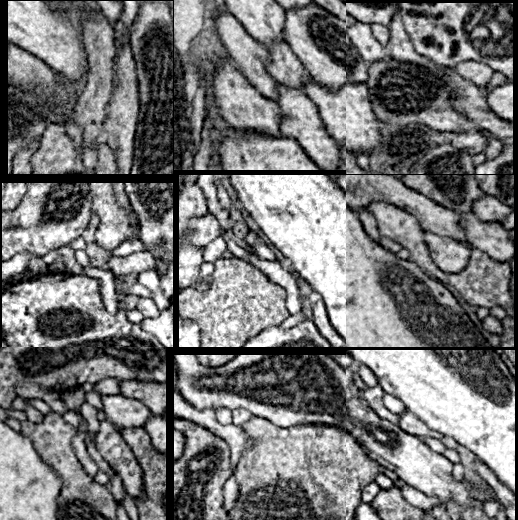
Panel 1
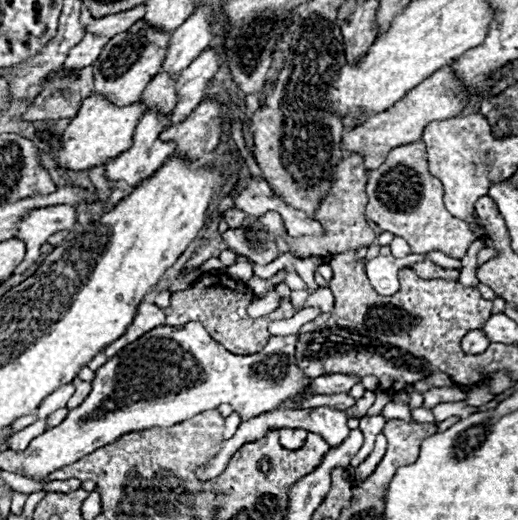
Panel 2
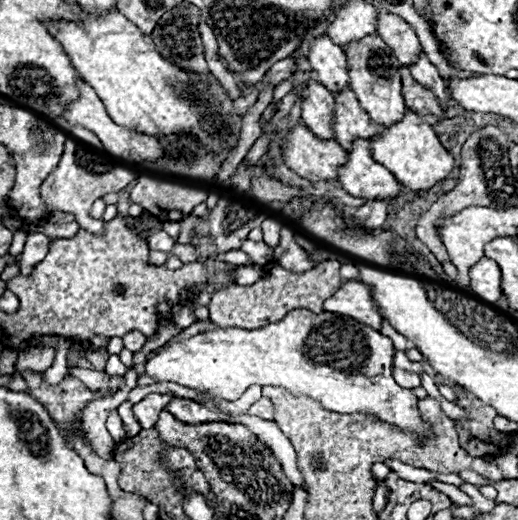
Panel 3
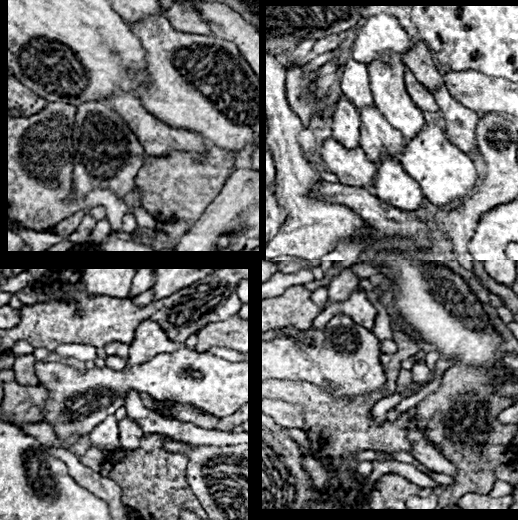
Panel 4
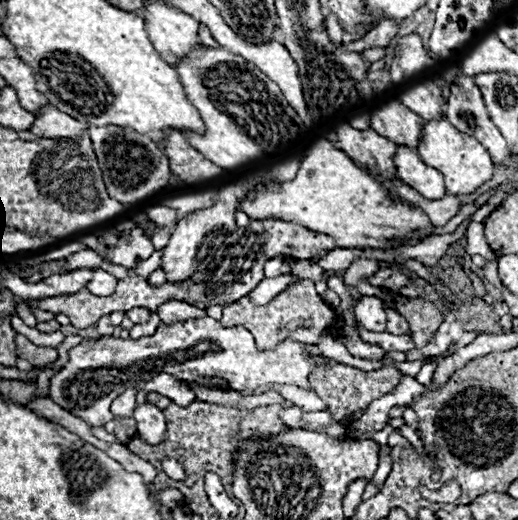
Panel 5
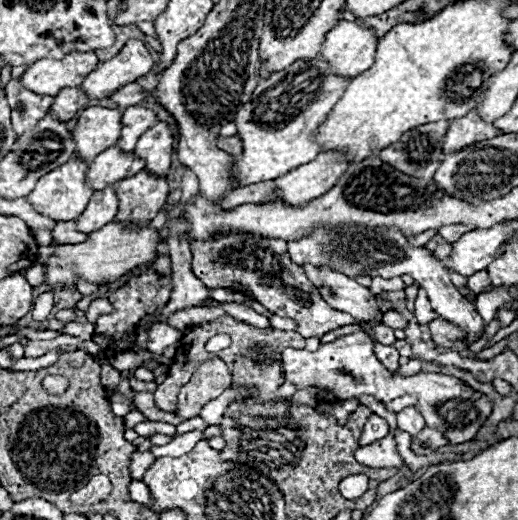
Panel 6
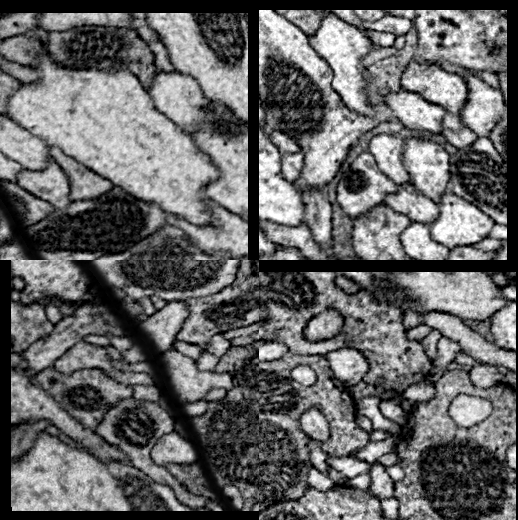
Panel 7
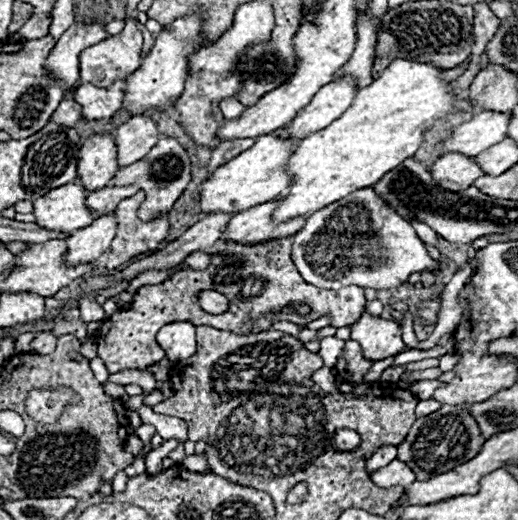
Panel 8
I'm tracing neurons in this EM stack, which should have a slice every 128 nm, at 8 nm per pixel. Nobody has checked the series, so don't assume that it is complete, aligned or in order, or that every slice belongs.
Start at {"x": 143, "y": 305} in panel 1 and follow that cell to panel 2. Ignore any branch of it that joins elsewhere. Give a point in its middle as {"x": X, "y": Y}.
{"x": 282, "y": 328}

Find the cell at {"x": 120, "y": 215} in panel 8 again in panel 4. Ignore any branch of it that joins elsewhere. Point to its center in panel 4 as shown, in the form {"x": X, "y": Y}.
{"x": 350, "y": 166}

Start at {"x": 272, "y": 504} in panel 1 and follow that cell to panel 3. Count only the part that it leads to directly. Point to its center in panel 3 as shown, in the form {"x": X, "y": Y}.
{"x": 335, "y": 452}

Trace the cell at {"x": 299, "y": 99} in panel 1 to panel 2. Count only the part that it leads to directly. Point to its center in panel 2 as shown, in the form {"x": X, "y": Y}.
{"x": 145, "y": 156}

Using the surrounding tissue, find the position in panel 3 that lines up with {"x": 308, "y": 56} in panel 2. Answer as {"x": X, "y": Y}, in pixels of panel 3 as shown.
{"x": 188, "y": 47}

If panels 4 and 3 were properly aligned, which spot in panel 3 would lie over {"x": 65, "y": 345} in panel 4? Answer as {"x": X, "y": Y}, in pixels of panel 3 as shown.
{"x": 80, "y": 329}

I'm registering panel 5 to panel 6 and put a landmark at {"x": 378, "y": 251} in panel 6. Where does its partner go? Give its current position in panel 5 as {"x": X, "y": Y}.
{"x": 149, "y": 225}

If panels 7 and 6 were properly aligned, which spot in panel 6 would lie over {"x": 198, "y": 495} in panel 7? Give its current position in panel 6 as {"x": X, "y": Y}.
{"x": 356, "y": 506}

